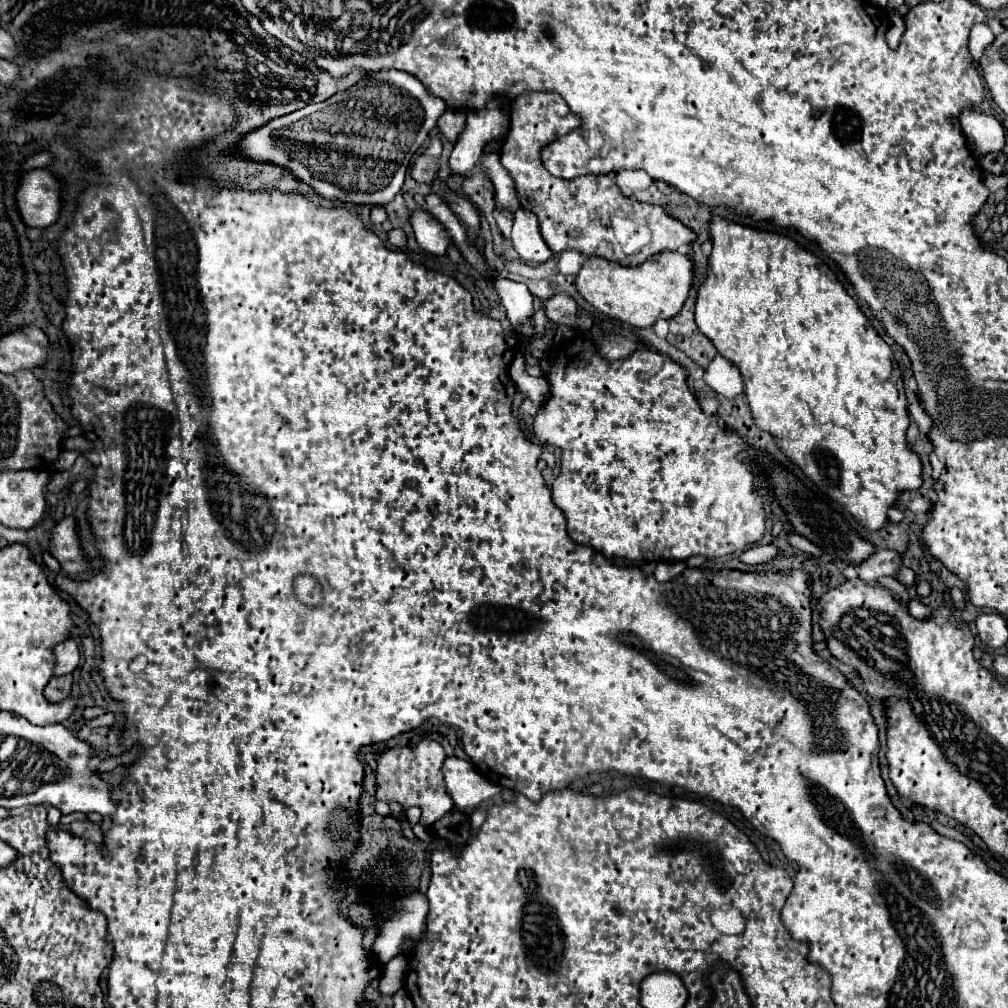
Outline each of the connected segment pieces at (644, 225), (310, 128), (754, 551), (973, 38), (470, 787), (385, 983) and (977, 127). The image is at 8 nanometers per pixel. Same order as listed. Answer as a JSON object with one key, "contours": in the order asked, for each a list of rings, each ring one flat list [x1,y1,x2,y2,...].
{"contours":[[[525,92,516,99,518,101,512,103,512,113,510,113,510,131,500,147,500,161,508,169,510,177,516,181,516,191,522,209,532,211,538,217,540,233,554,253,576,249,588,257,598,255,608,261,616,261,620,265,640,265,656,253,662,253,666,249,676,251,680,245,696,241,696,233,686,225,682,225,678,219,670,217,662,207,632,201,626,195,622,195,618,185,608,175,584,175,580,179,570,179,570,181,552,177,542,165,540,151,546,143,574,131,580,125,580,117,572,113,566,101,556,93]],[[382,69,378,73,366,73,358,83,346,91,338,91,322,103,306,105,300,111,274,119,268,125,244,135,238,143,236,155,256,163,280,165,314,187,314,191,318,191,324,199,352,205,384,205,400,191,412,155,426,143,430,129,436,127,436,121,444,111,446,101,426,93,414,75,398,69]],[[754,545,740,555,740,561,746,565,760,565,760,563,768,563,780,555,782,555,782,551,776,545]],[[978,23,972,27,970,33,970,53,972,57,978,61,984,53,984,49,994,41,994,33,990,31,990,27,986,23]],[[446,757,442,773,454,805,464,813,472,813,482,801,502,791,498,785,486,781,466,759]],[[402,955,392,957,390,963,386,963,386,969,380,977,380,993,394,995,398,989,402,989,404,973,406,973,406,959]],[[964,111,960,115,962,131,968,139,968,143,976,149,980,157,988,153,1000,153,1006,143,1004,127,990,115,978,113,978,111]]]}

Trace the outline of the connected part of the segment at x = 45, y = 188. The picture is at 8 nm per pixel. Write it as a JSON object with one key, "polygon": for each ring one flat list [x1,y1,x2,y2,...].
{"polygon":[[44,169,26,171,20,175,14,193,16,207,28,227,48,227,58,219,60,183]]}

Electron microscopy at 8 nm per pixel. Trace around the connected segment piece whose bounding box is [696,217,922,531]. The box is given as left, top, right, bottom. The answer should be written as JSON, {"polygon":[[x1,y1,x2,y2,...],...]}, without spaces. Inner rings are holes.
{"polygon":[[714,217,710,223,710,235,712,235,712,255,710,255,710,271,704,281,704,285,698,289,696,299,696,325,698,329,714,343,718,353,726,357,730,363,734,363,742,377,744,377,744,393,754,417,754,423,770,433,776,439,776,445,780,451,802,469,802,473,822,491,826,493,834,503,838,503,842,509,846,509,856,523,860,523,868,531,878,531,888,523,888,509,896,505,898,495,902,491,912,491,922,485,922,461,920,457,908,447,906,441,906,429,910,425,908,413,906,413,906,397,898,399,898,393,884,389,884,383,892,375,892,349,880,339,880,335,870,327,864,313,858,309,856,301,846,293,842,283,836,279,836,275,826,267,822,259,816,259,810,251,802,249,796,241,792,241,786,235,768,233,750,229,744,225,730,223,722,217]]}

